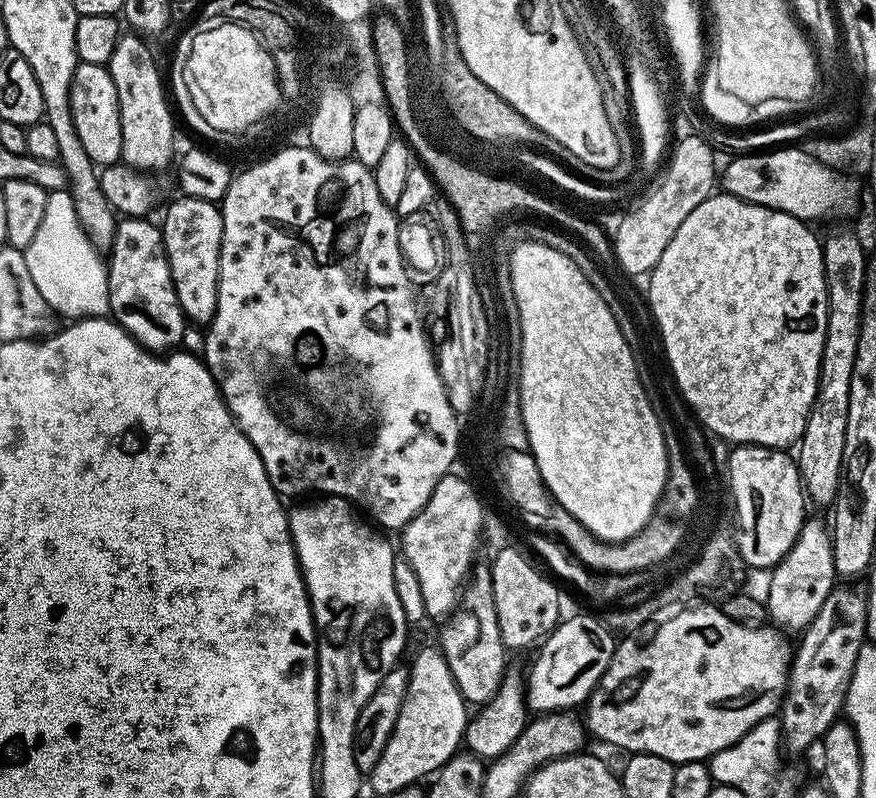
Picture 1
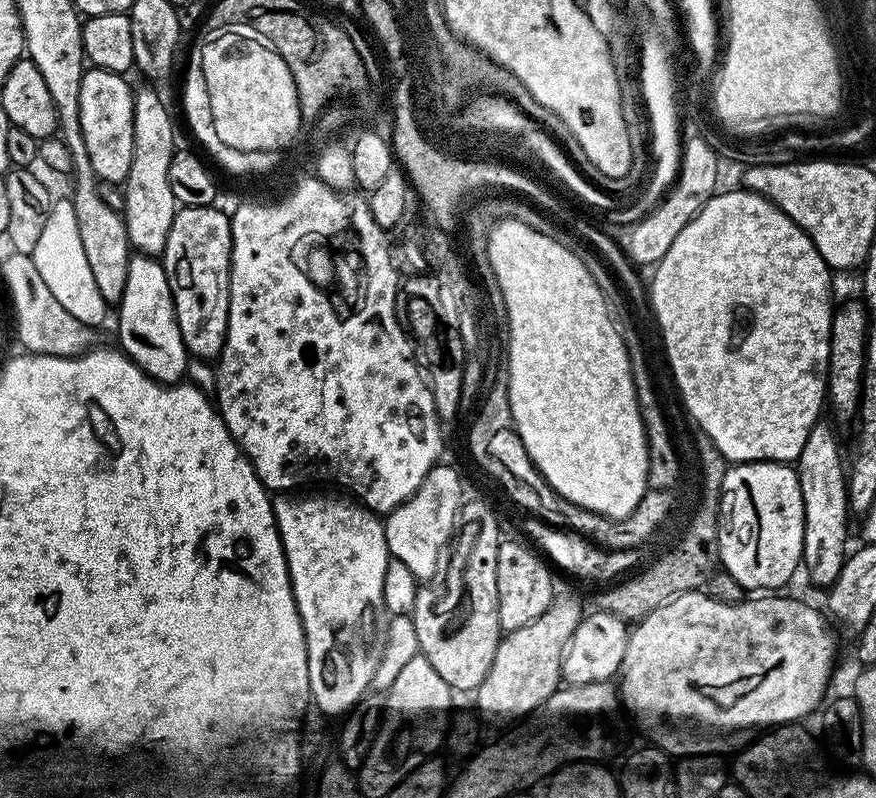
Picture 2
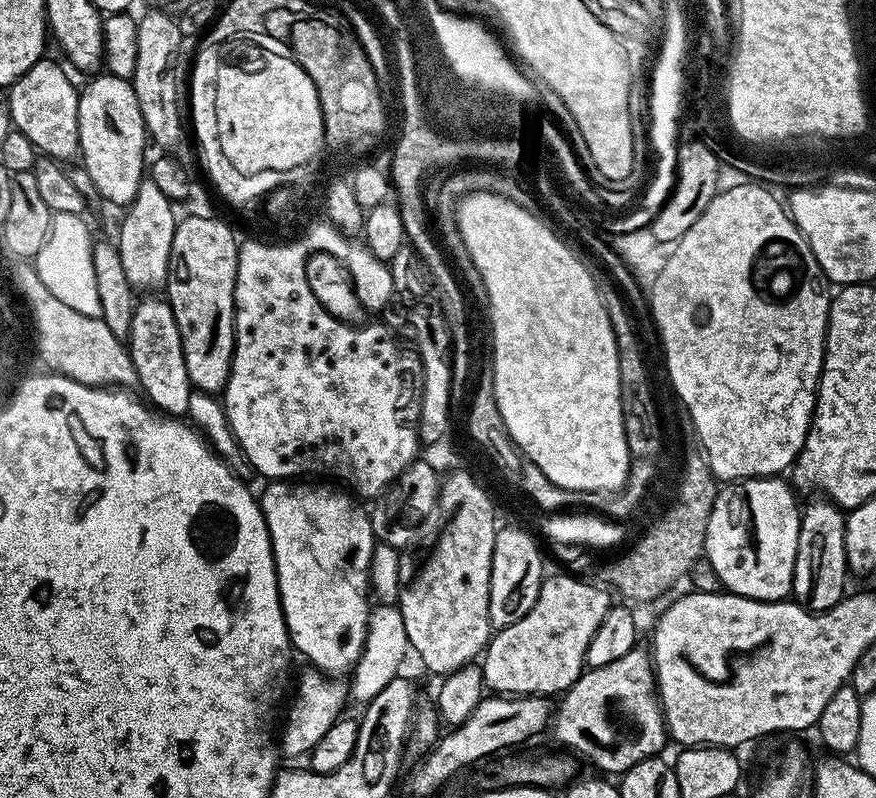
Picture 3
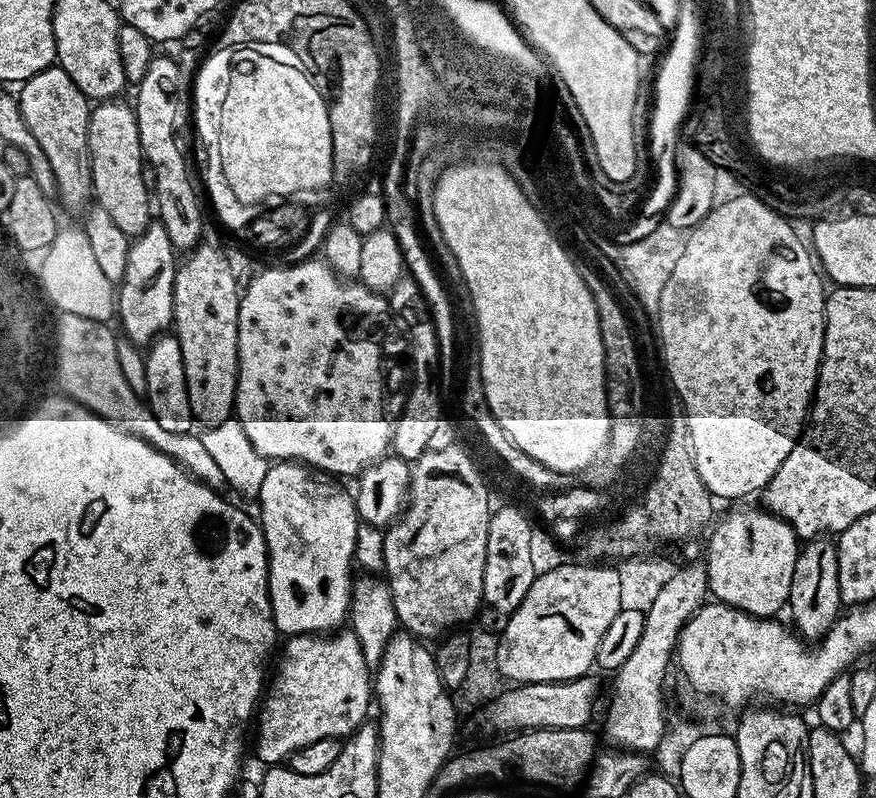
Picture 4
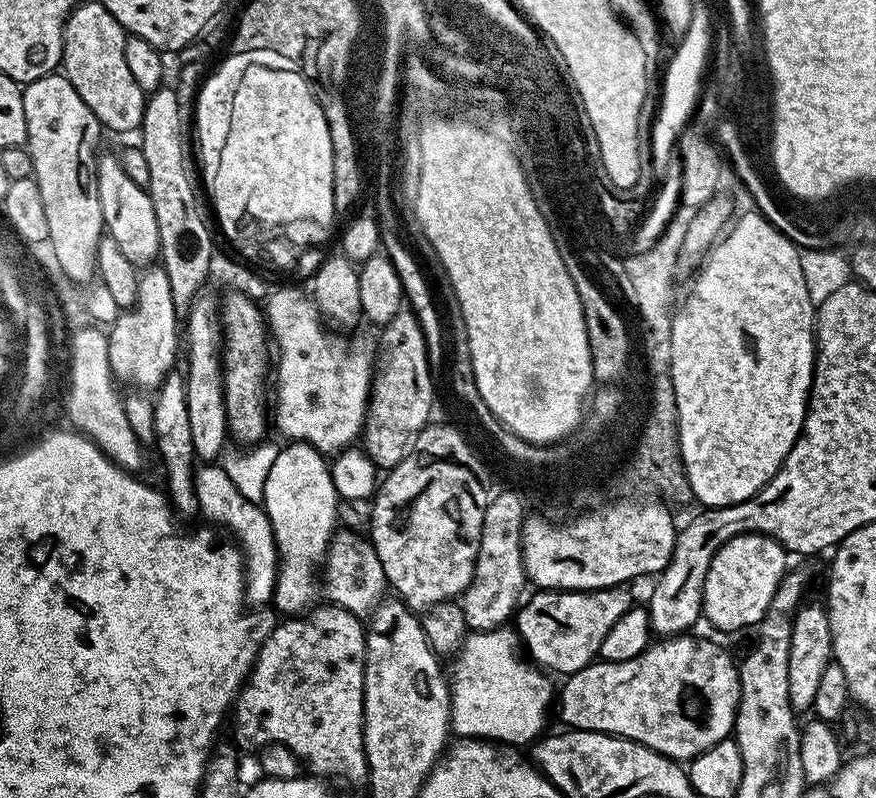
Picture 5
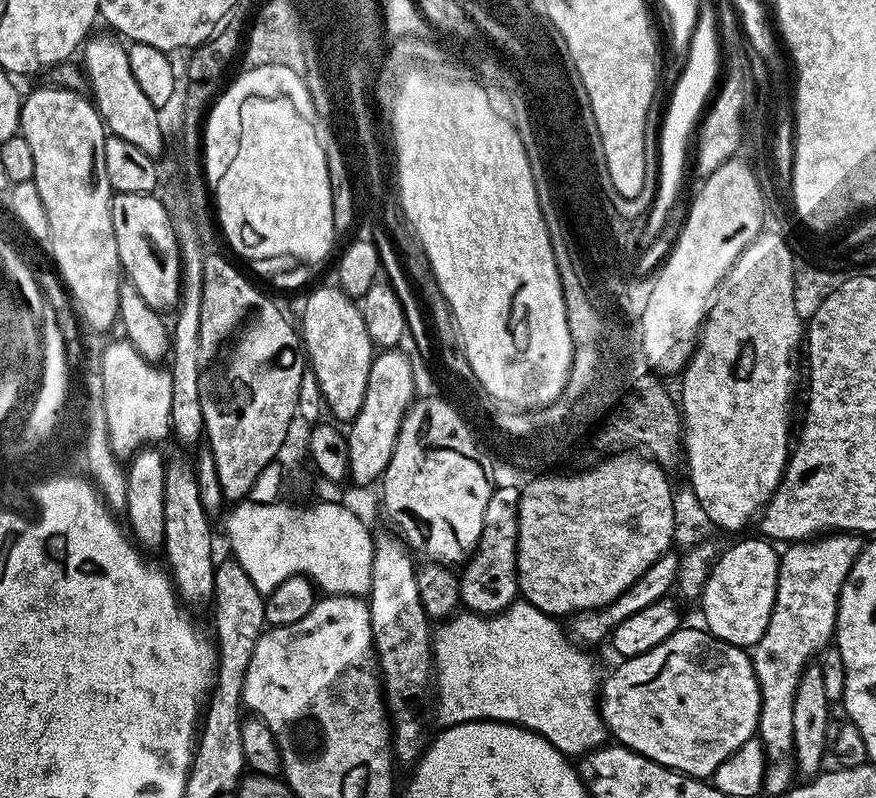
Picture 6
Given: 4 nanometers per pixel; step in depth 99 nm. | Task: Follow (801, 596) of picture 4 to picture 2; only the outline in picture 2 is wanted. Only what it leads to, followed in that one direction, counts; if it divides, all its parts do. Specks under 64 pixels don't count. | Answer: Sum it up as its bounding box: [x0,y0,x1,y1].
[795,422,848,590]

